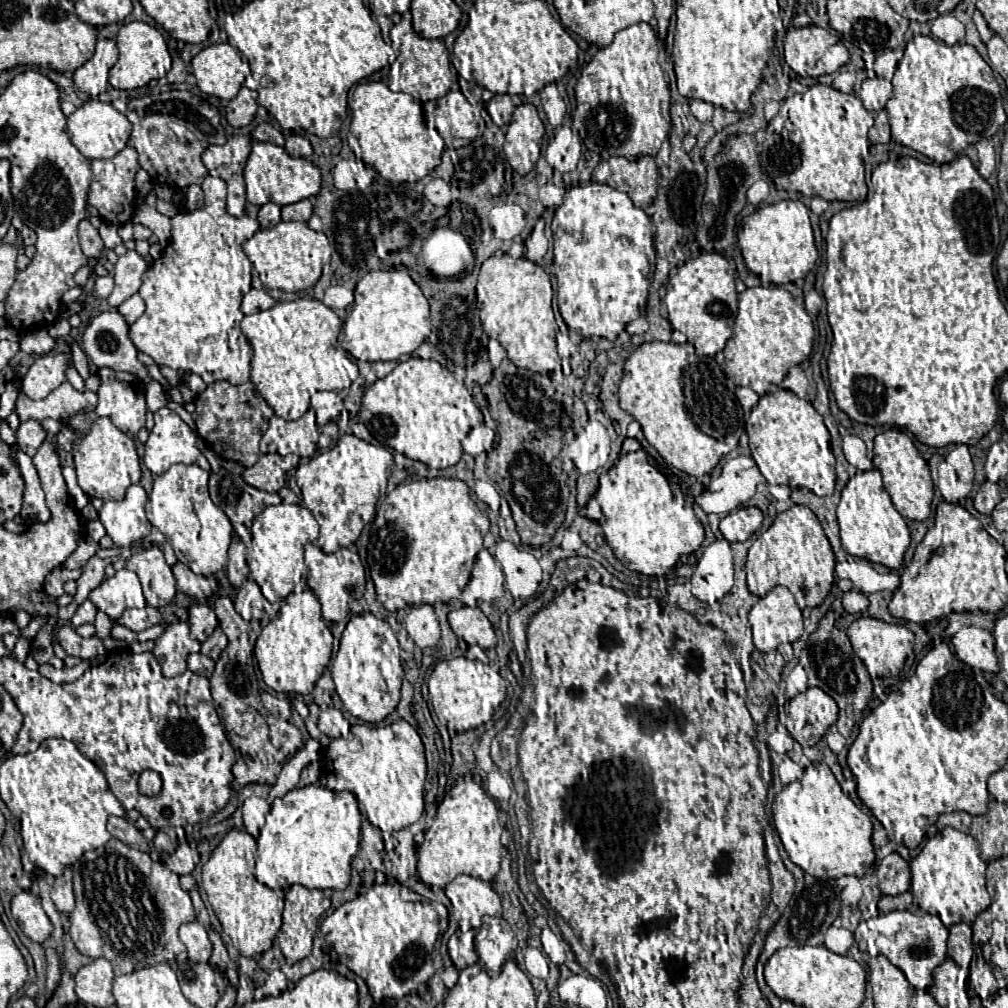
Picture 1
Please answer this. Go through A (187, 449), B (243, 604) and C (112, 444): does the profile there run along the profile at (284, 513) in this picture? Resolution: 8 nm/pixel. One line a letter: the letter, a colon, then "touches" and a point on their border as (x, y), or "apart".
A: apart
B: touches (261, 591)
C: apart

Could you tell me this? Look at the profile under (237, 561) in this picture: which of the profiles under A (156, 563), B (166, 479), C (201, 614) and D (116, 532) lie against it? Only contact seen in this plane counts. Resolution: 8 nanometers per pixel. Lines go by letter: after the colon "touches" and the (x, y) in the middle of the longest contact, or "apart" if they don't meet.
A: apart
B: touches (227, 556)
C: apart
D: apart

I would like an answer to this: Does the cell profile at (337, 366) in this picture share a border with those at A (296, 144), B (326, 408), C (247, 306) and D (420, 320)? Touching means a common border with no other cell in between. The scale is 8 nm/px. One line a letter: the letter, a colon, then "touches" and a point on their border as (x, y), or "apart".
A: apart
B: touches (323, 390)
C: touches (260, 310)
D: touches (341, 346)

